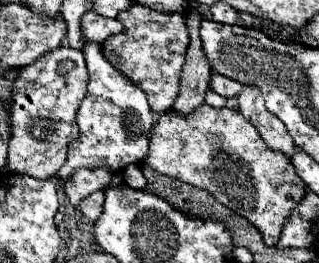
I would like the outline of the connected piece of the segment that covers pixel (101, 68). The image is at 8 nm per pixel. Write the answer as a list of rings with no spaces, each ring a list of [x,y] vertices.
[[[86,42],[82,48],[90,74],[88,92],[76,112],[76,124],[80,134],[68,148],[68,160],[60,168],[58,178],[66,182],[80,168],[106,168],[110,172],[122,172],[128,164],[140,164],[146,158],[148,138],[154,126],[154,114],[150,110],[146,94],[118,68],[114,68],[102,54],[100,44]]]

